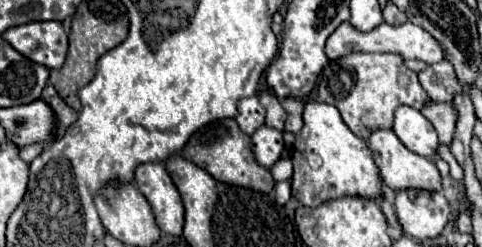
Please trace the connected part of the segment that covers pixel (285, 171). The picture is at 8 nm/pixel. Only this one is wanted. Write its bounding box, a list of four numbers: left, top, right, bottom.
[271,158,293,182]

